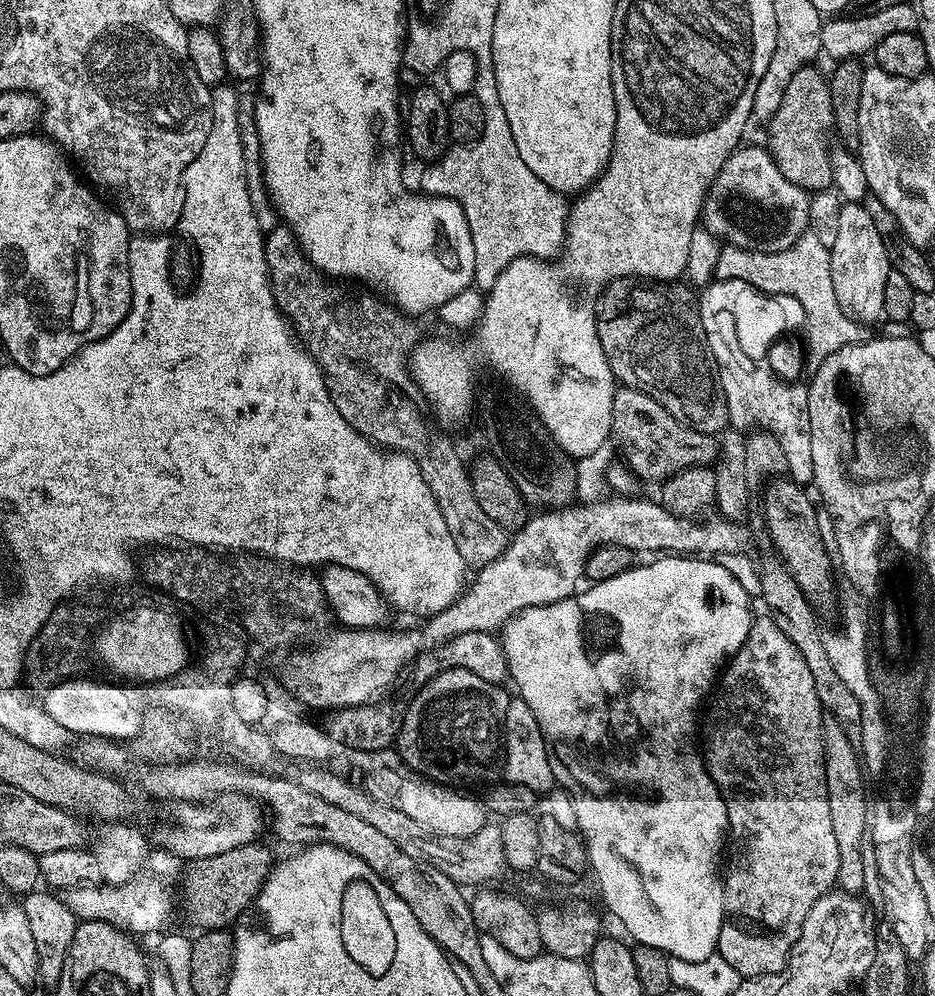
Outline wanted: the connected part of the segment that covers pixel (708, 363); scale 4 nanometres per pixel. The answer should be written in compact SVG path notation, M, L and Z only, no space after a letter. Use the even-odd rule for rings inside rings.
M625 278L604 289L598 308L598 338L621 385L645 392L664 408L679 413L688 427L707 436L716 436L729 427L726 394L706 342L706 330L702 330L695 291L692 293L684 282Z

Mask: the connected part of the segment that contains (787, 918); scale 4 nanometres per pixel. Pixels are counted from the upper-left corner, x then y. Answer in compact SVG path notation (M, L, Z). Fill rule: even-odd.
M757 615L750 626L750 634L744 638L744 645L731 653L730 659L718 680L718 687L711 697L712 709L708 712L708 724L712 733L708 736L708 748L703 749L708 773L720 787L720 792L726 802L728 811L728 826L730 829L730 852L732 861L727 861L726 871L723 873L724 882L724 921L722 930L718 934L716 952L720 953L738 972L741 978L774 974L788 965L788 955L792 947L798 942L802 926L806 922L806 914L818 902L818 898L837 887L838 878L838 842L834 839L834 826L830 823L830 802L826 790L826 770L824 769L824 729L826 727L826 713L820 706L820 699L814 686L814 677L806 666L806 658L794 644L772 621L771 615Z

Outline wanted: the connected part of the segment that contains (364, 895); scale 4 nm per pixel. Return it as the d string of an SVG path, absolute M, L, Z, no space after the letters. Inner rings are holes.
M354 880L344 887L340 899L340 941L342 946L346 946L346 954L350 954L350 958L354 958L354 962L358 962L358 966L371 976L386 974L386 970L397 963L394 926L390 926L388 910L374 886Z

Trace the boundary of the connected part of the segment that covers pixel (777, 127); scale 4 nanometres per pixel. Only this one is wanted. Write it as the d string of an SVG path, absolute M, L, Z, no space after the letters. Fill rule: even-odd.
M816 66L798 70L798 74L790 78L790 86L786 86L786 94L782 94L782 103L778 105L771 120L767 121L766 128L768 152L774 158L778 170L782 170L782 174L786 174L786 178L790 178L794 186L809 194L833 187L827 132L831 133L834 125L832 99L825 73L820 73Z

